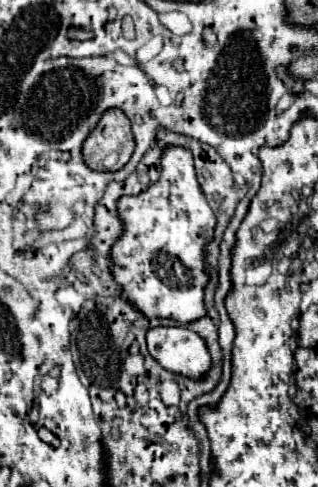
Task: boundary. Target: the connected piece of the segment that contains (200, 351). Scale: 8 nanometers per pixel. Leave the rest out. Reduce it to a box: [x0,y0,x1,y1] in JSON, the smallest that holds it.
[148,328,212,380]

